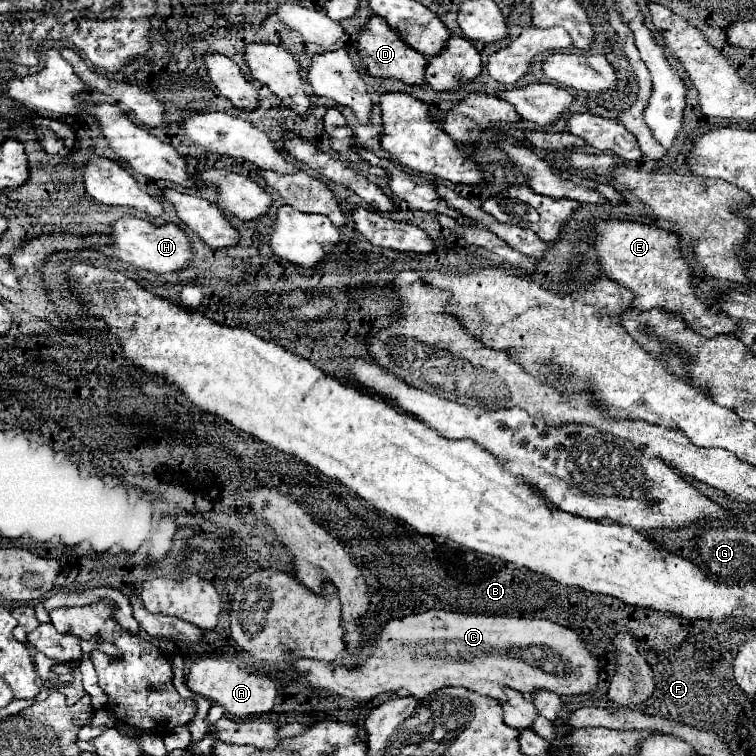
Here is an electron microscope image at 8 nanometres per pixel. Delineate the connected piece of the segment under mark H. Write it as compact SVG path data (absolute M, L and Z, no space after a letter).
M125 214L115 224L111 224L111 234L109 236L111 236L113 244L99 246L97 250L101 250L103 254L109 254L113 258L119 258L123 262L135 264L137 268L151 270L155 274L167 274L167 272L173 272L173 270L183 270L183 268L193 266L191 264L193 250L191 250L189 238L173 222L157 224L153 220L141 220L141 218L133 216L133 214Z

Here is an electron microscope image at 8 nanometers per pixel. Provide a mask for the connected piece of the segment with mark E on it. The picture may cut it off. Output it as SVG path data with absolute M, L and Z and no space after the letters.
M597 220L595 230L599 232L593 240L599 270L609 280L615 280L633 292L633 310L645 312L659 308L673 312L687 324L687 328L707 338L731 334L735 330L735 322L729 316L715 312L713 308L709 310L709 306L695 298L693 276L679 252L679 238L675 234L631 220Z

